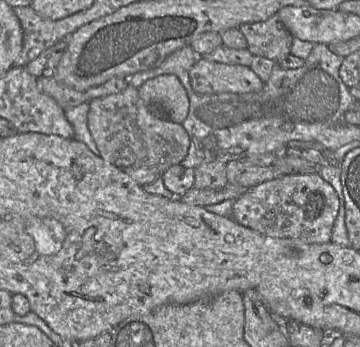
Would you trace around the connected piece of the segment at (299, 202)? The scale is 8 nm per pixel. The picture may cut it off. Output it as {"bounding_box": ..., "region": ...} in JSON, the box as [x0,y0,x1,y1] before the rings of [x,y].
{"bounding_box":[232,173,339,244],"region":[[[318,173],[290,174],[249,189],[235,201],[232,218],[265,236],[323,244],[331,241],[338,212],[339,199],[335,189]]]}

